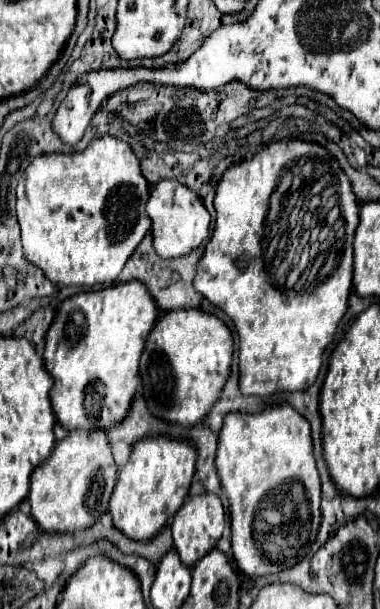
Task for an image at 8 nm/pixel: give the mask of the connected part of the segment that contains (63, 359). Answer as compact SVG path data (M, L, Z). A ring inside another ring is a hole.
M137 280L127 284L117 284L113 288L89 294L77 294L65 300L57 312L55 320L45 338L45 368L53 376L51 388L51 404L57 416L57 422L67 428L87 428L87 430L107 430L115 424L125 420L133 396L139 384L139 356L143 352L143 344L155 326L159 316L159 308L151 294L147 292L145 284Z

